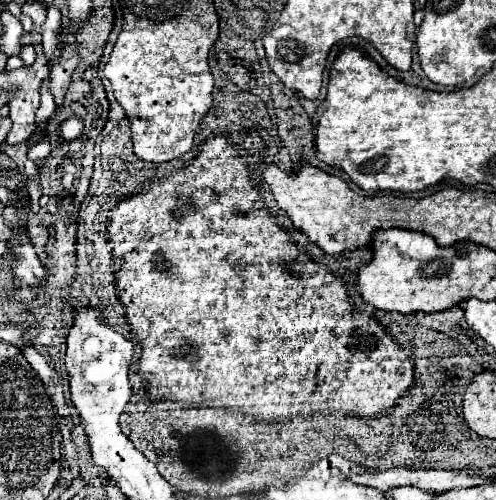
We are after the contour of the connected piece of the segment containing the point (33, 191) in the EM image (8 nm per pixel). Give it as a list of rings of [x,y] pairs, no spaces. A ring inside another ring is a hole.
[[[28,178],[27,186],[32,203],[31,212],[36,214],[38,211],[40,211],[39,199],[43,194],[42,188],[35,180],[31,178]]]

